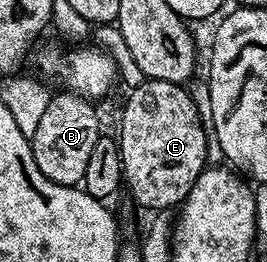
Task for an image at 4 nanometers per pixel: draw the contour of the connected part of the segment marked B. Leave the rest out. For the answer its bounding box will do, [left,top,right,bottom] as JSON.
[31,90,102,186]

